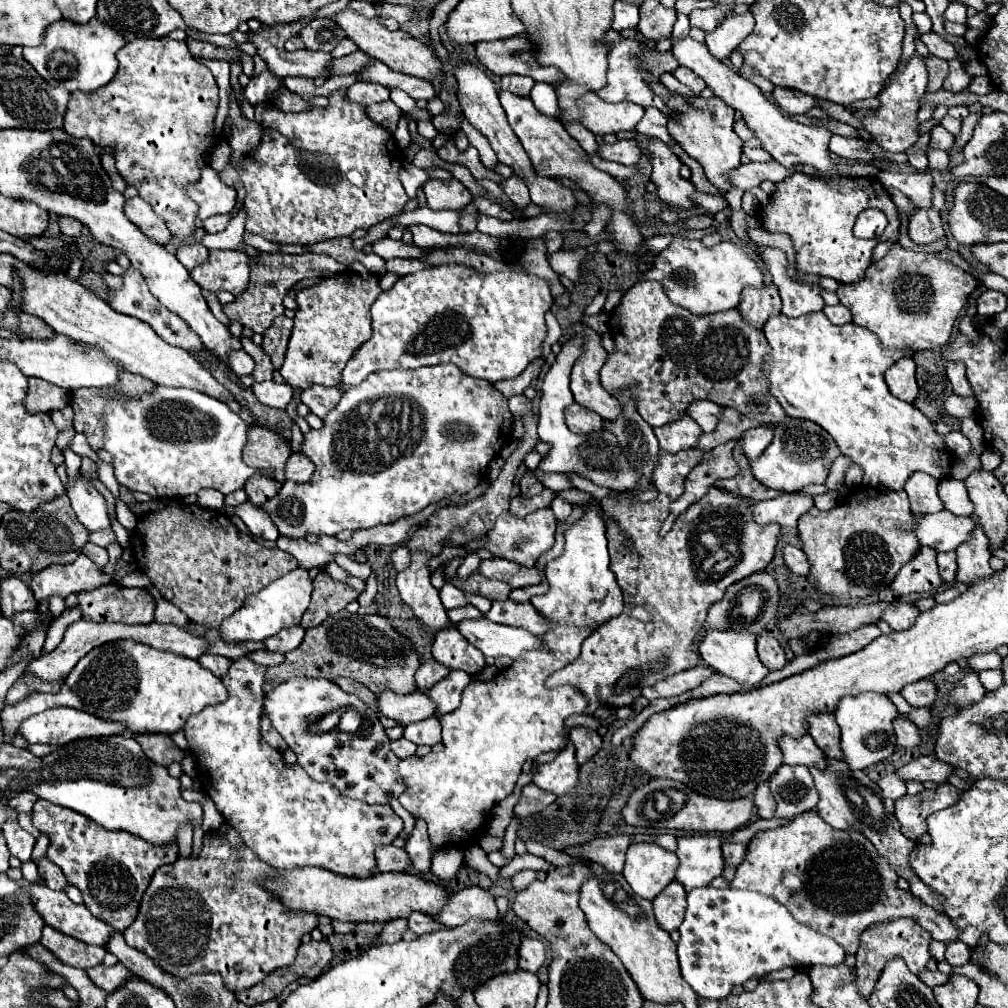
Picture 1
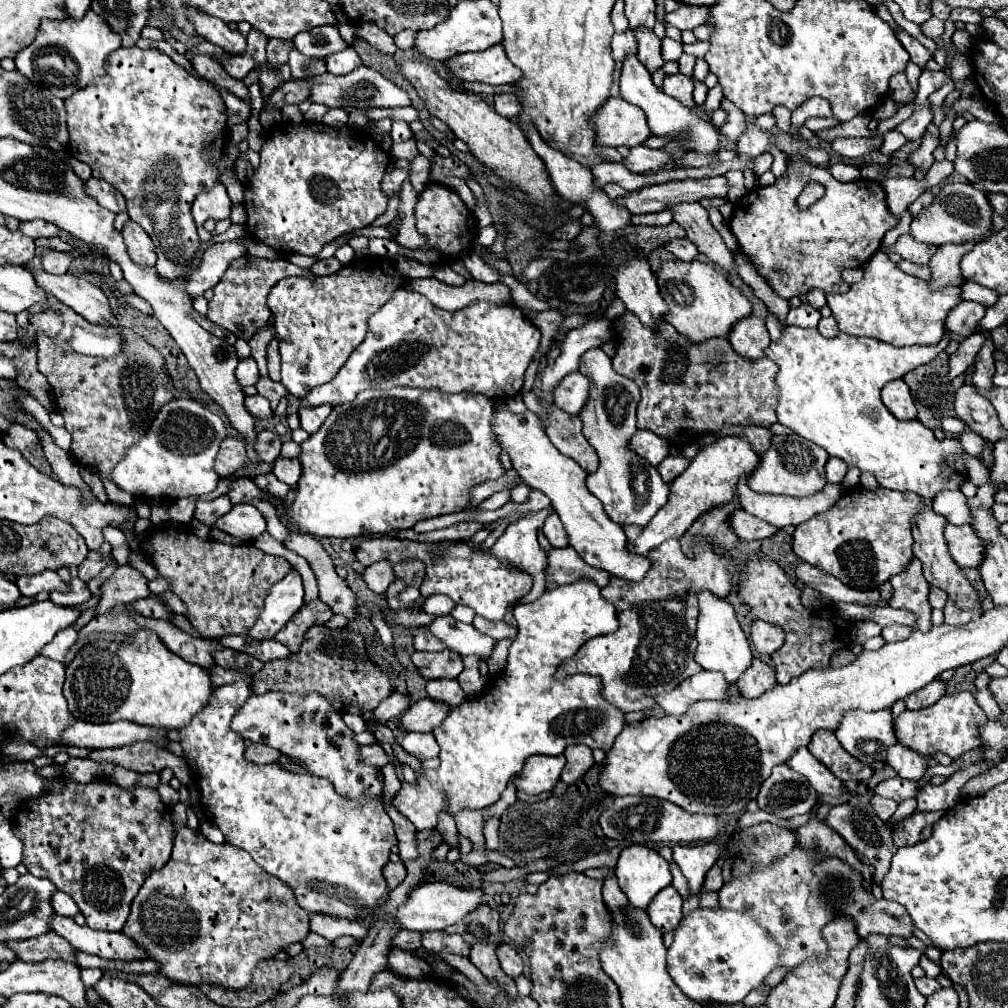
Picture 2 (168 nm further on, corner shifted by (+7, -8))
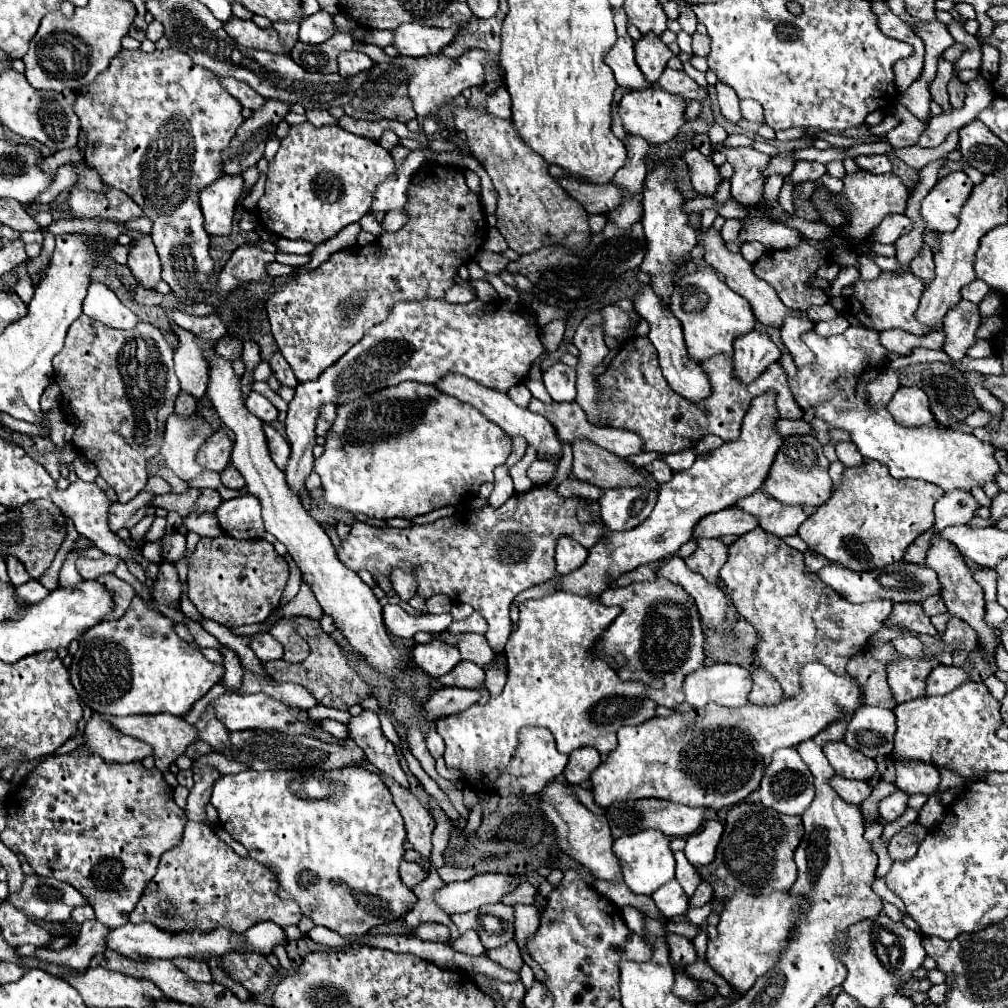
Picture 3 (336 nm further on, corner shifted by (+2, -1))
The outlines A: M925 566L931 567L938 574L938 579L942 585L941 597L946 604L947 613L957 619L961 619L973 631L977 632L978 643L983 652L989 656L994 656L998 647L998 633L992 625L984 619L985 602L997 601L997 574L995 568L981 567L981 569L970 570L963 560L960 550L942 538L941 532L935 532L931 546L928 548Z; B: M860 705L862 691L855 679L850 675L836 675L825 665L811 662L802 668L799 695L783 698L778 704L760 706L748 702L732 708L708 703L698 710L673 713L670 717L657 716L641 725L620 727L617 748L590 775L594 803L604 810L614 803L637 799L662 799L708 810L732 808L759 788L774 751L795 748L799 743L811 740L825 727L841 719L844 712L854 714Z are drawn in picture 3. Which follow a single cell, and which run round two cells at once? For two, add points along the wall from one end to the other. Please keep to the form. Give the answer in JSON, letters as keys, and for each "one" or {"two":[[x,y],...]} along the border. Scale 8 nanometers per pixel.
{"A":{"two":[[971,571],[972,578],[981,588],[982,598],[985,601]]},"B":"one"}

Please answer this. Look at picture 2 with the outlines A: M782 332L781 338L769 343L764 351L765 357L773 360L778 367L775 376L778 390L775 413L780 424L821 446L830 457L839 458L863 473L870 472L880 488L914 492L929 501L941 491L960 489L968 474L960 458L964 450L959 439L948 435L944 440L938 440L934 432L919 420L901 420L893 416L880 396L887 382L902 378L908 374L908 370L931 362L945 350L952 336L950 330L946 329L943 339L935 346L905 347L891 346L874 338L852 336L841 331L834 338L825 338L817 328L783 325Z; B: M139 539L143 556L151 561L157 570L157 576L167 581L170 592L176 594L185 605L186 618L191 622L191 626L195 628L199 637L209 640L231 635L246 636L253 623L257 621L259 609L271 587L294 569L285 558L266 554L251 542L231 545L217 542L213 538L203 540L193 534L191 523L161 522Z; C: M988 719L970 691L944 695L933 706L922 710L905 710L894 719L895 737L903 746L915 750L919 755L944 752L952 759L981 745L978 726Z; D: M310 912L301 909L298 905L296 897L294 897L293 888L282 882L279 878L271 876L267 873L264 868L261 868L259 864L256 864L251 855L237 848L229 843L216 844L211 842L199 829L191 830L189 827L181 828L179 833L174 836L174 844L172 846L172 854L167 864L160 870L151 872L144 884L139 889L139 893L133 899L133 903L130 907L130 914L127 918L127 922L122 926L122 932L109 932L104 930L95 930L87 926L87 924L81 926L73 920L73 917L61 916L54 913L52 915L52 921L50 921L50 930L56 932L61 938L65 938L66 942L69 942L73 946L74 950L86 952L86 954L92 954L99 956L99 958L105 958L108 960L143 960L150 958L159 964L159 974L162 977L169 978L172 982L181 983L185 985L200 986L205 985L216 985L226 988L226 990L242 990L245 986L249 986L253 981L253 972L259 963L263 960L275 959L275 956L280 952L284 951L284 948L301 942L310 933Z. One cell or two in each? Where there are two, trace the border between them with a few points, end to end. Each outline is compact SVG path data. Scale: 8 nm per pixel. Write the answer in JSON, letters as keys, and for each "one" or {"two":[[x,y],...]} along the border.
{"A":"one","B":"one","C":"one","D":{"two":[[121,933],[124,933],[139,946],[148,957]]}}

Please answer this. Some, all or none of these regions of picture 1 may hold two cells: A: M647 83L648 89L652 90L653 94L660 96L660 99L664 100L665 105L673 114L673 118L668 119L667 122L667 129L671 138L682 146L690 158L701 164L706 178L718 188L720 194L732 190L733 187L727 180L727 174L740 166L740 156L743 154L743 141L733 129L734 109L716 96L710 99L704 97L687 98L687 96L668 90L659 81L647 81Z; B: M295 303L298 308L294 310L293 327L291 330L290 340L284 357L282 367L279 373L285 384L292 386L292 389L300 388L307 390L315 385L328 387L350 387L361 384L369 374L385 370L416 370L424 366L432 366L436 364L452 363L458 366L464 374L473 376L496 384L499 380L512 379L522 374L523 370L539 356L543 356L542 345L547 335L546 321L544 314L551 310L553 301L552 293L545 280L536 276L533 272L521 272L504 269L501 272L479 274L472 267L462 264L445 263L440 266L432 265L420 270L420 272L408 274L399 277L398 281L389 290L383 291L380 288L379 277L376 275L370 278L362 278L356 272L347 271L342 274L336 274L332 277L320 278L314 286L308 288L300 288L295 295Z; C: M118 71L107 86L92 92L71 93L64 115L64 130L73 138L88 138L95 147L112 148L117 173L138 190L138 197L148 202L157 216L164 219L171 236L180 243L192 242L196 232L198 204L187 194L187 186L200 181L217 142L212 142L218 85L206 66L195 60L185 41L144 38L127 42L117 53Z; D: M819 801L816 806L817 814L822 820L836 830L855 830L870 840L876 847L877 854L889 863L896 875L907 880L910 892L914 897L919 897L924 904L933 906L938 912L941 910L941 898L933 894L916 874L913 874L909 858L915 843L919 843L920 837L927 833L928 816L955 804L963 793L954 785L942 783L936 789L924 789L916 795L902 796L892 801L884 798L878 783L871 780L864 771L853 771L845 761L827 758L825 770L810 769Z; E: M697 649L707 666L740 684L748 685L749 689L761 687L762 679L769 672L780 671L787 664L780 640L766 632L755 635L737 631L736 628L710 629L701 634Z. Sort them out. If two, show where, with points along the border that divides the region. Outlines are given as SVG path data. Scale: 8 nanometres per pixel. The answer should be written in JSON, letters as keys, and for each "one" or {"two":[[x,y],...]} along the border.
{"A":"one","B":{"two":[[383,291],[370,306],[372,333],[341,370],[339,374],[340,385]]},"C":"one","D":{"two":[[895,801],[894,816],[899,823],[900,830],[914,843]]},"E":{"two":[[757,635],[755,645],[757,656],[769,671]]}}

